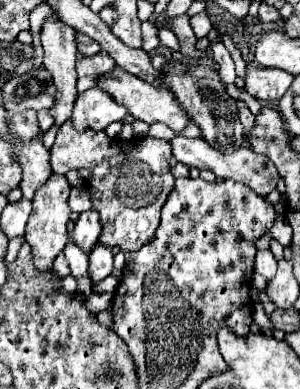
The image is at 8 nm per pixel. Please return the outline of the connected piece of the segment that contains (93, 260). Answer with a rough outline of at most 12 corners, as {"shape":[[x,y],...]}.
{"shape":[[97,244],[89,254],[93,284],[113,270],[113,250]]}

